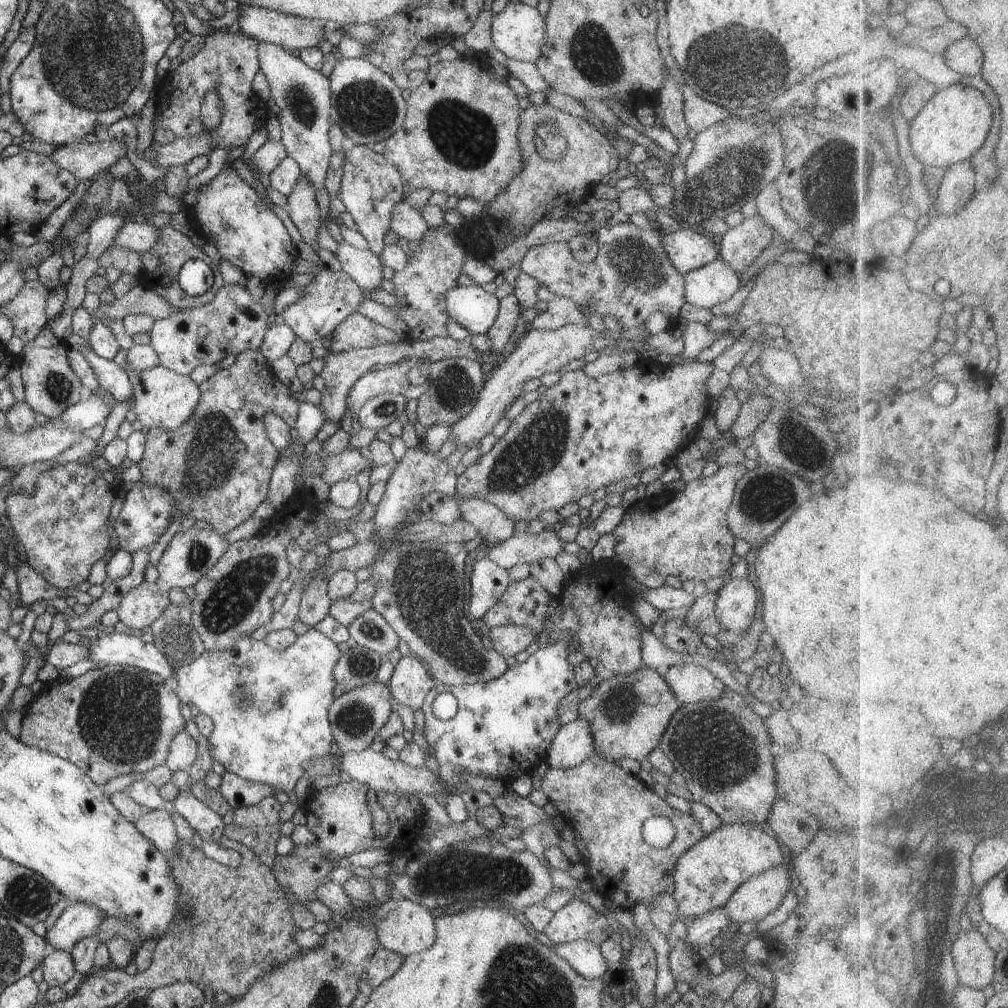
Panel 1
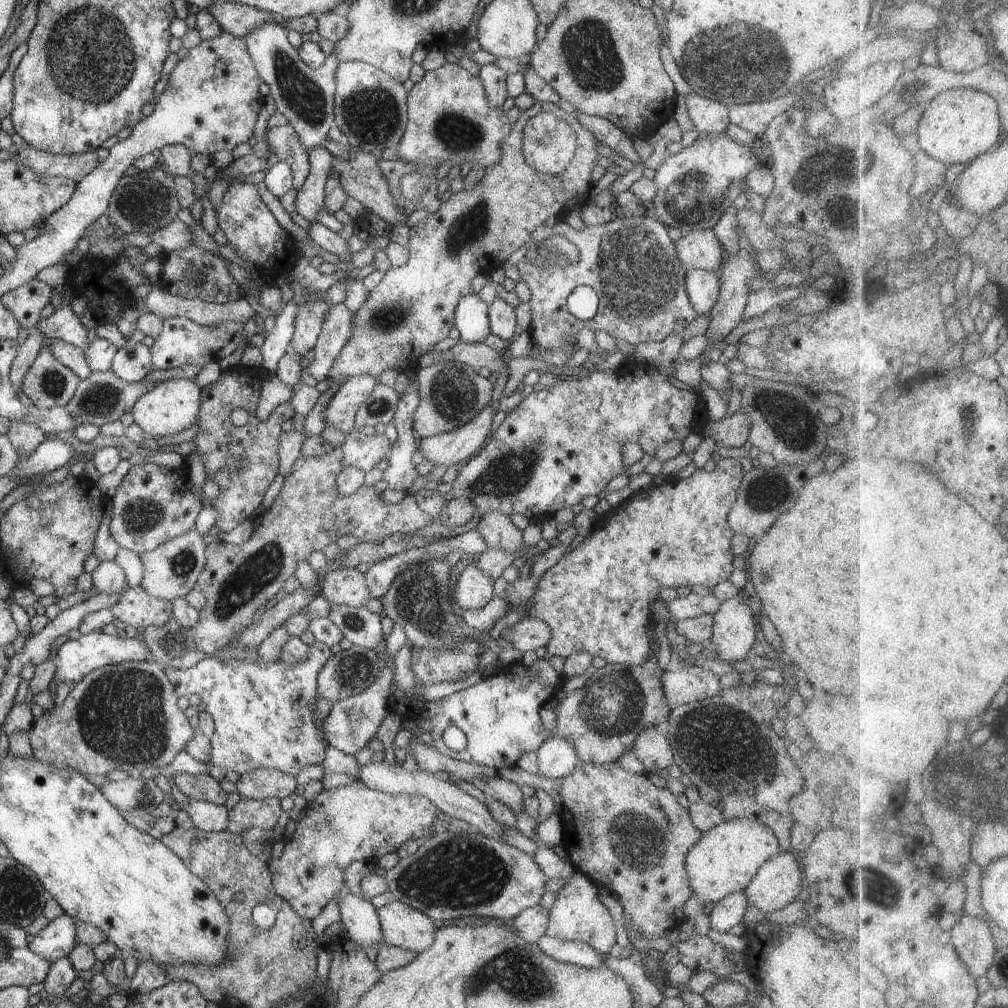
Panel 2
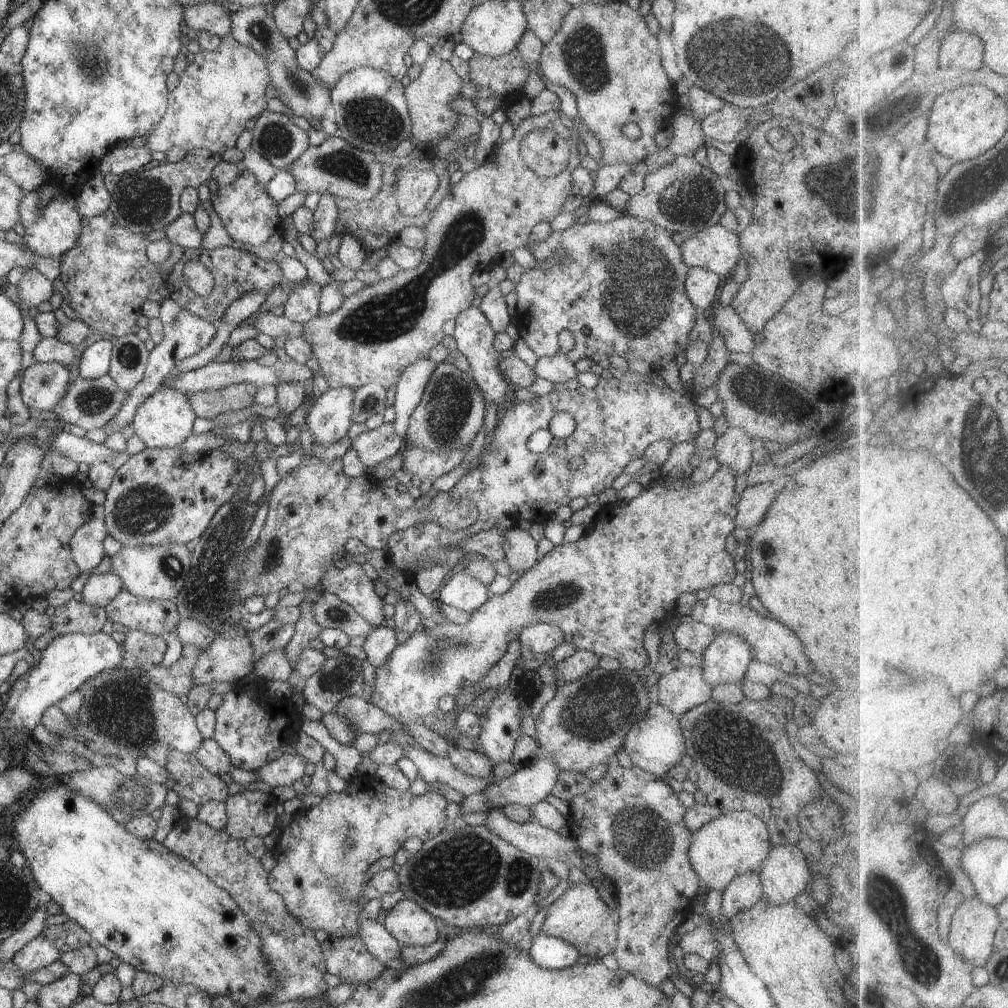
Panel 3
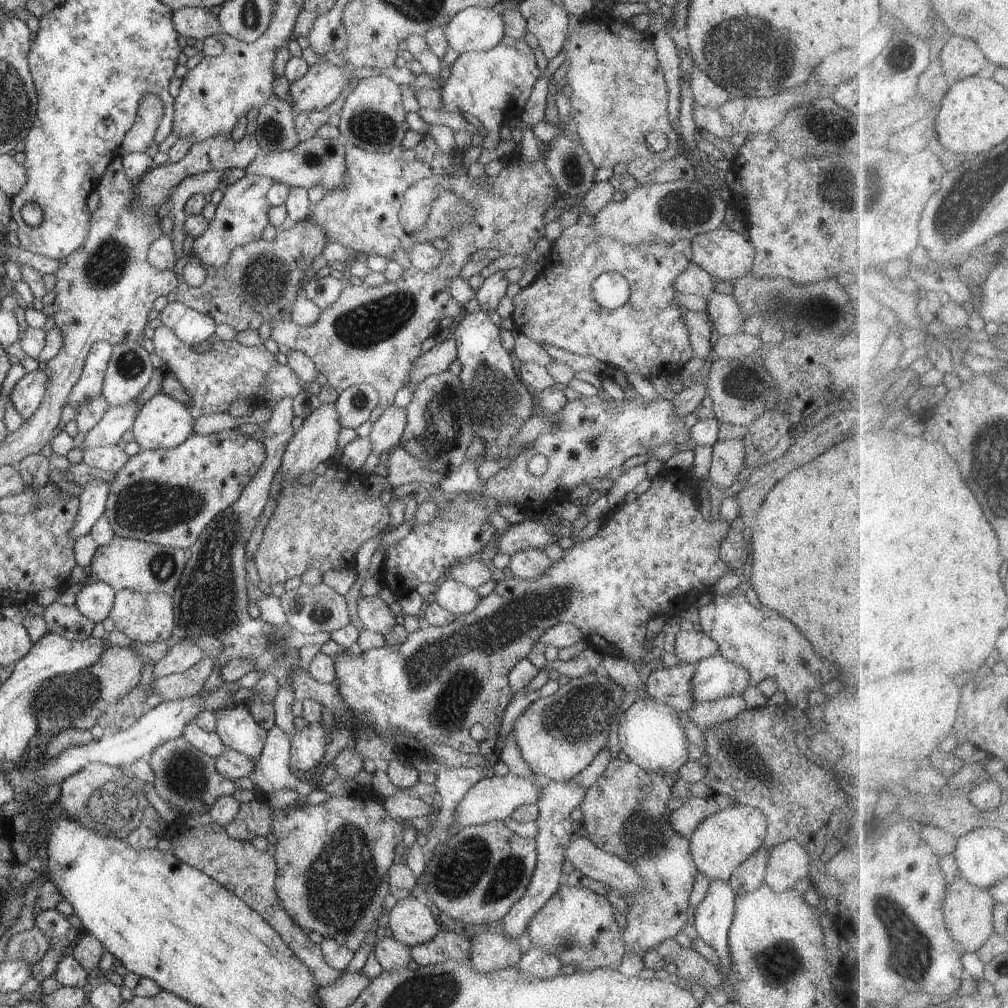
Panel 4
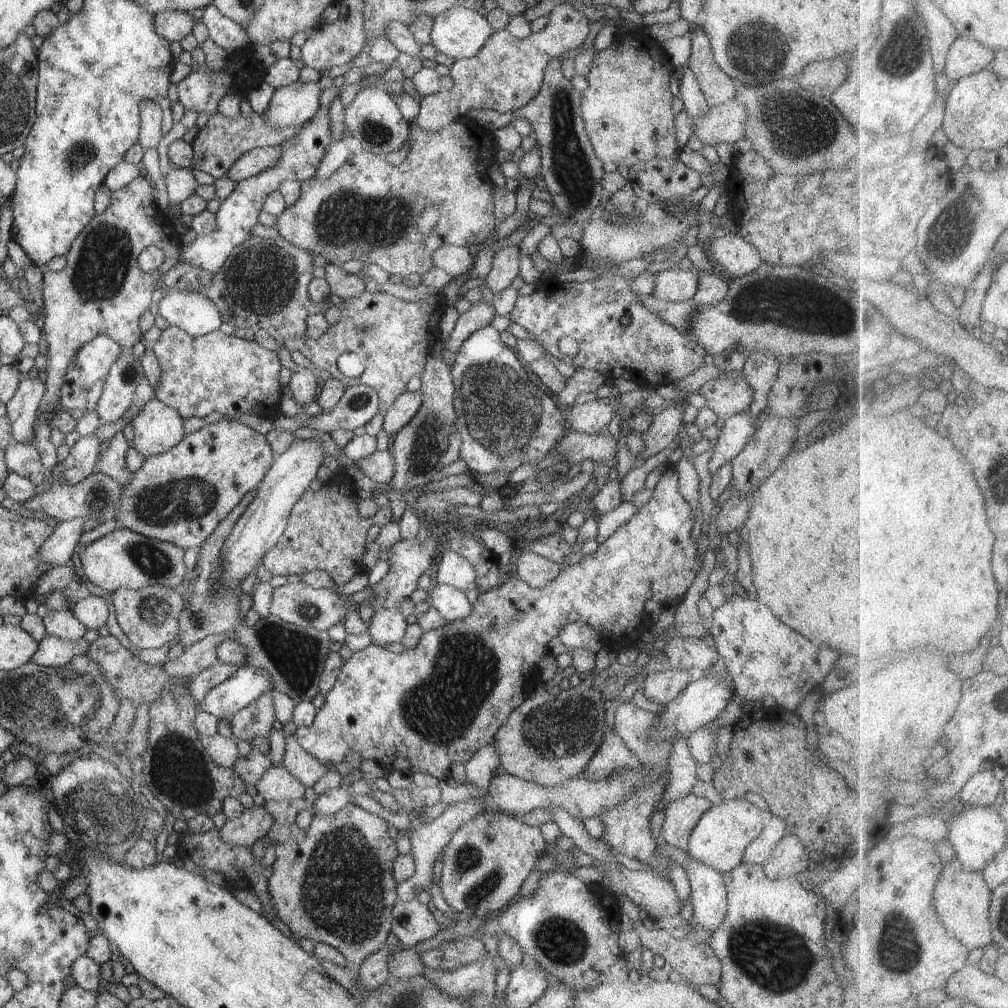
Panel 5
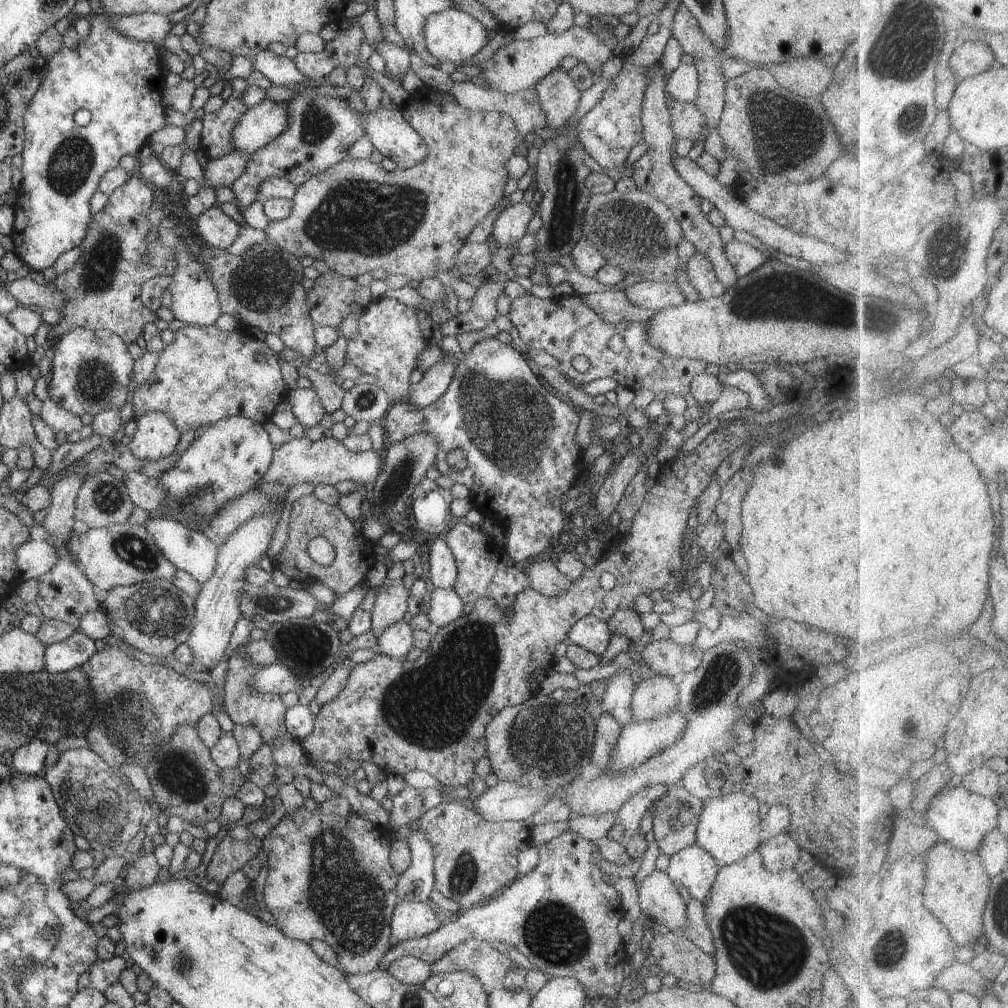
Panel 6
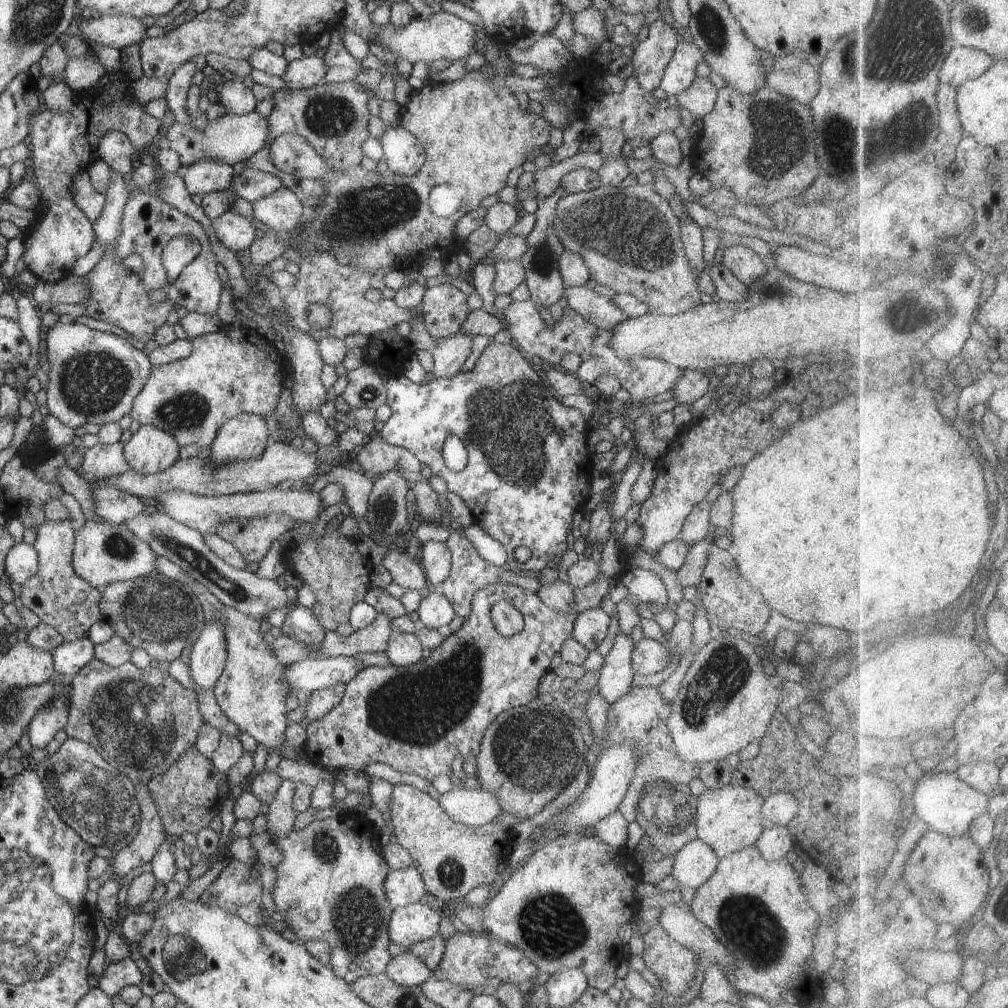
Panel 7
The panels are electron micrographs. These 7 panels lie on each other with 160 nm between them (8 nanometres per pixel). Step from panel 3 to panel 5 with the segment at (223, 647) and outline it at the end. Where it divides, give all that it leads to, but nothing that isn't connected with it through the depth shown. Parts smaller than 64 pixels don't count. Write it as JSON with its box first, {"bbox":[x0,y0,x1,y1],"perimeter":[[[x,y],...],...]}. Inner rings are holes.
{"bbox":[141,676,246,821],"perimeter":[[[192,676],[171,677],[170,686],[166,686],[160,698],[152,702],[147,748],[141,756],[144,760],[143,774],[148,780],[146,784],[150,792],[170,810],[176,820],[182,821],[188,821],[200,814],[212,818],[222,811],[224,798],[238,799],[246,791],[245,783],[234,770],[218,766],[205,753],[193,723],[198,712],[196,700],[190,694],[190,680]]]}

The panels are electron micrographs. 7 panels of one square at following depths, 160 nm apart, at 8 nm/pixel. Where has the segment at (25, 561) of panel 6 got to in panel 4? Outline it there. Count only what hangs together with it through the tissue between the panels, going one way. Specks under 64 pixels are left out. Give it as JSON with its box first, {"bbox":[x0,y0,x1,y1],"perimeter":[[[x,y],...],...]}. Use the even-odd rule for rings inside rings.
{"bbox":[68,476,109,541],"perimeter":[[[96,476],[92,478],[92,482],[88,482],[84,486],[78,497],[78,500],[80,500],[78,516],[76,516],[74,526],[68,534],[72,540],[76,541],[91,532],[97,520],[105,514],[108,494],[109,483],[98,480]]]}

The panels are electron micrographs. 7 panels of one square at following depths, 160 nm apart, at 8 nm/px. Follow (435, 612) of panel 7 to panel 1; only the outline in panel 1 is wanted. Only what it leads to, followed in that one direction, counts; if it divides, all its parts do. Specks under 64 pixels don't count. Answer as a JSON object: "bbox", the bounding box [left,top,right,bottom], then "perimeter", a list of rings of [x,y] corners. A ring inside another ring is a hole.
{"bbox":[469,555,510,623],"perimeter":[[[485,555],[478,558],[472,569],[469,605],[474,620],[482,623],[481,618],[502,596],[510,582],[509,572]]]}

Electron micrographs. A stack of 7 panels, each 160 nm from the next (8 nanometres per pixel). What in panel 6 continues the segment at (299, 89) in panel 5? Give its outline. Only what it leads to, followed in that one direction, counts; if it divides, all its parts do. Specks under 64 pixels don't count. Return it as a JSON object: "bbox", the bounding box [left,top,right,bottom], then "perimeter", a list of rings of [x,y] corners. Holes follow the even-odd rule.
{"bbox":[234,99,290,154],"perimeter":[[[267,99],[248,108],[234,128],[234,148],[244,154],[255,154],[288,128],[288,116],[290,114],[286,112],[286,106]]]}

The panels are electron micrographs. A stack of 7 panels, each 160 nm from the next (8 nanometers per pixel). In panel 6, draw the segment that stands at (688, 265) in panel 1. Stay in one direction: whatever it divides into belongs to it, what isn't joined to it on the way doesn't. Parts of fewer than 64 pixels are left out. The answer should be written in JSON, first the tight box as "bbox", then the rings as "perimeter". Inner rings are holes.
{"bbox":[724,241,768,278],"perimeter":[[[742,241],[729,242],[724,246],[724,250],[727,260],[732,264],[734,272],[739,278],[751,274],[768,260],[764,253]]]}

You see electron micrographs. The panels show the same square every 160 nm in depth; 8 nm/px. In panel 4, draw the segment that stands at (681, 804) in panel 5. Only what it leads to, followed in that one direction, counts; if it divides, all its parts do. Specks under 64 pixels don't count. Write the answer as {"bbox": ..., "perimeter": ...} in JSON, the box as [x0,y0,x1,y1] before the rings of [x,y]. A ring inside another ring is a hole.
{"bbox":[670,796,720,841],"perimeter":[[[688,796],[678,808],[670,813],[670,824],[672,828],[684,836],[688,841],[692,838],[693,831],[704,822],[708,816],[717,814],[720,811],[716,800],[713,797],[701,798]]]}

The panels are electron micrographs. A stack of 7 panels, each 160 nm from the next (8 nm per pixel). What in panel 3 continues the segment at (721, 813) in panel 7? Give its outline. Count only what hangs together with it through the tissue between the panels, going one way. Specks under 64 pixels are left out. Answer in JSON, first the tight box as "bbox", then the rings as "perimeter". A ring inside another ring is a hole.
{"bbox":[688,811,772,892],"perimeter":[[[744,811],[723,814],[693,834],[688,858],[701,886],[709,891],[723,892],[734,878],[748,872],[760,872],[772,848],[766,824],[758,816]]]}

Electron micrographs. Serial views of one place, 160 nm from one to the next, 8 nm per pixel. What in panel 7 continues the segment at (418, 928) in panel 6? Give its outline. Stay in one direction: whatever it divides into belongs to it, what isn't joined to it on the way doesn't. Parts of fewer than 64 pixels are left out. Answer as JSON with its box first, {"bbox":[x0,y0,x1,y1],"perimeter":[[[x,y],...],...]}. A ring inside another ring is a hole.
{"bbox":[388,903,442,951],"perimeter":[[[413,903],[393,910],[388,922],[389,940],[410,951],[412,944],[429,940],[439,932],[442,907]]]}

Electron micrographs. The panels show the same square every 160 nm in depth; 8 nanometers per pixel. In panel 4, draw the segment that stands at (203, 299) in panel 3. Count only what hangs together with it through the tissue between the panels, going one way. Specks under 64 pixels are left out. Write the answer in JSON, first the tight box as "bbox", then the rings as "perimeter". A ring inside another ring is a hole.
{"bbox":[176,222,328,332],"perimeter":[[[312,222],[289,224],[278,231],[272,242],[260,239],[238,246],[224,266],[207,267],[206,282],[198,288],[178,284],[176,301],[202,314],[208,314],[217,325],[227,324],[236,332],[259,330],[264,322],[272,328],[278,322],[291,320],[292,304],[302,291],[304,270],[311,268],[316,256],[328,246],[326,230]]]}

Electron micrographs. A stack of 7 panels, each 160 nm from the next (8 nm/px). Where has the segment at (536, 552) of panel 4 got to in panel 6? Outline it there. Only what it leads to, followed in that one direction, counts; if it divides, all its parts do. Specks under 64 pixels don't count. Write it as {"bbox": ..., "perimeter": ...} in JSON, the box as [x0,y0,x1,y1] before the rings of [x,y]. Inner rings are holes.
{"bbox":[522,556,572,596],"perimeter":[[[547,556],[530,560],[522,569],[530,578],[530,587],[543,596],[564,594],[572,586],[572,582],[561,574]]]}

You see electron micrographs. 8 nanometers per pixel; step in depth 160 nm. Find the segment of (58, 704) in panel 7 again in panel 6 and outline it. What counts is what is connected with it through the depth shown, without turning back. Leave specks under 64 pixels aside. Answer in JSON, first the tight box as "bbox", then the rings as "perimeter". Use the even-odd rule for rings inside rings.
{"bbox":[11,738,50,776],"perimeter":[[[36,738],[30,740],[28,744],[14,752],[11,767],[24,776],[38,776],[45,766],[48,748],[50,748],[48,742]]]}

